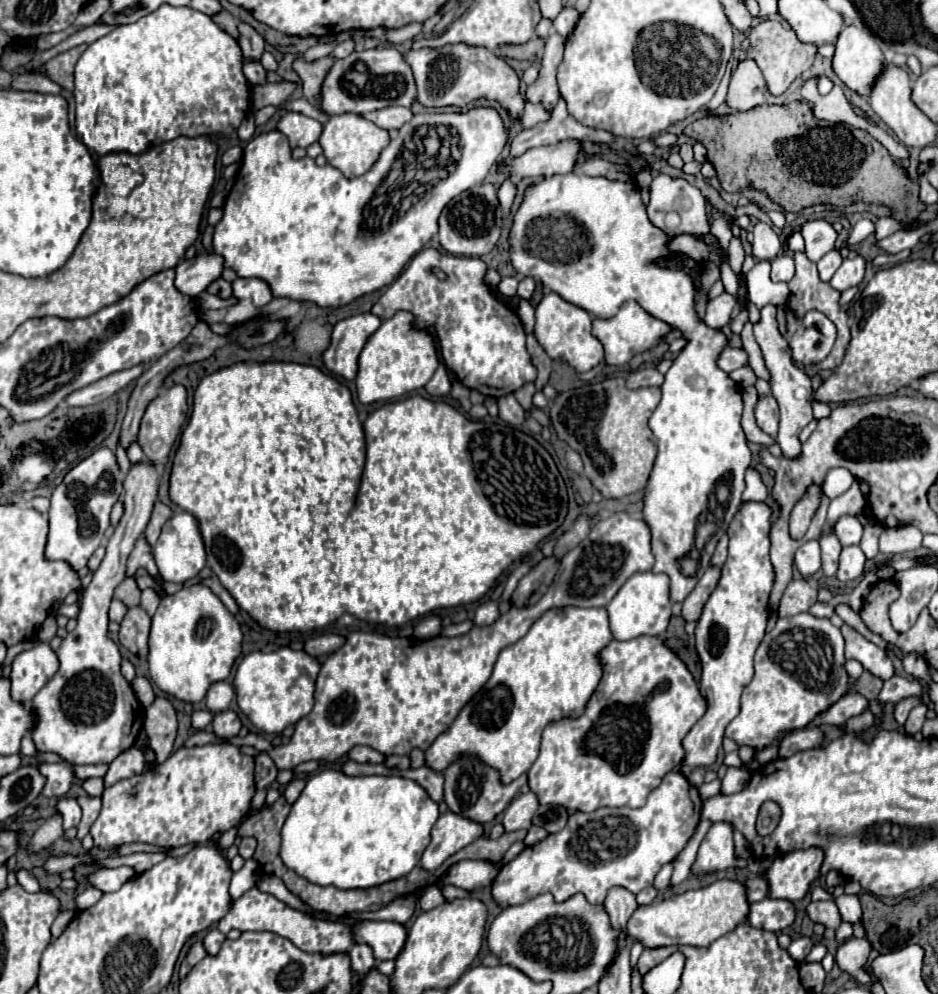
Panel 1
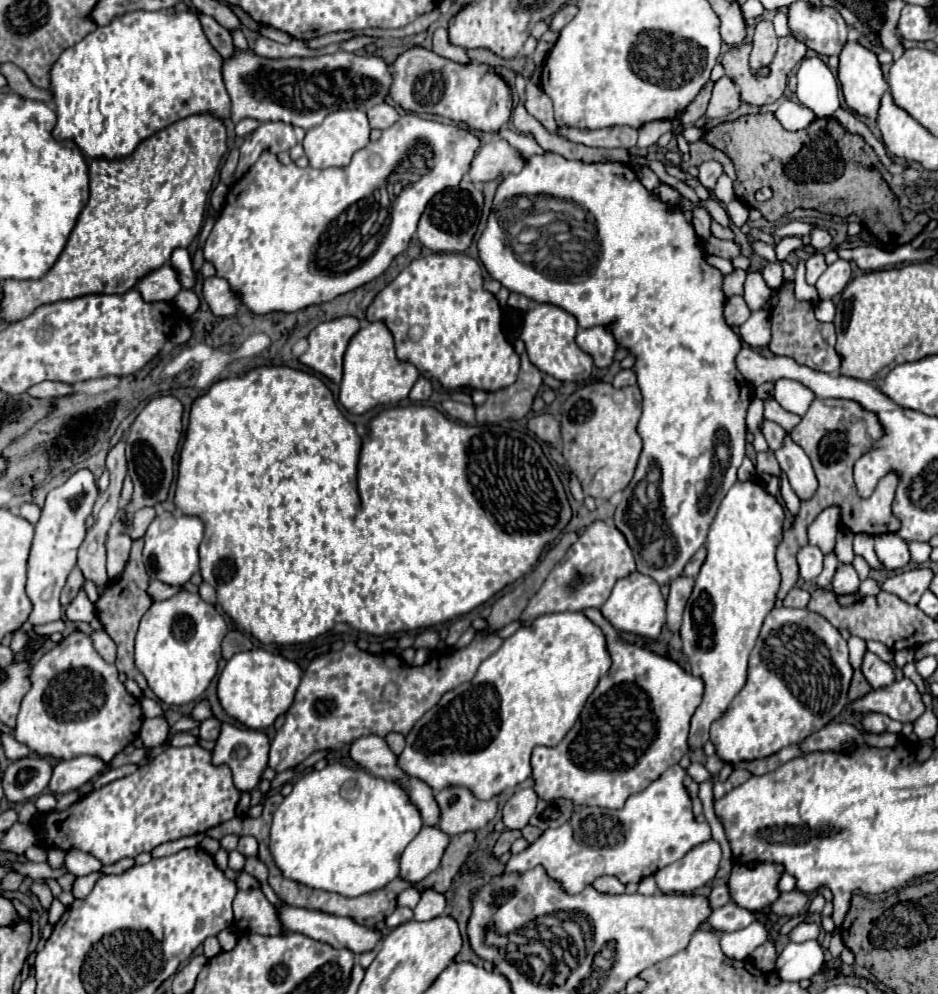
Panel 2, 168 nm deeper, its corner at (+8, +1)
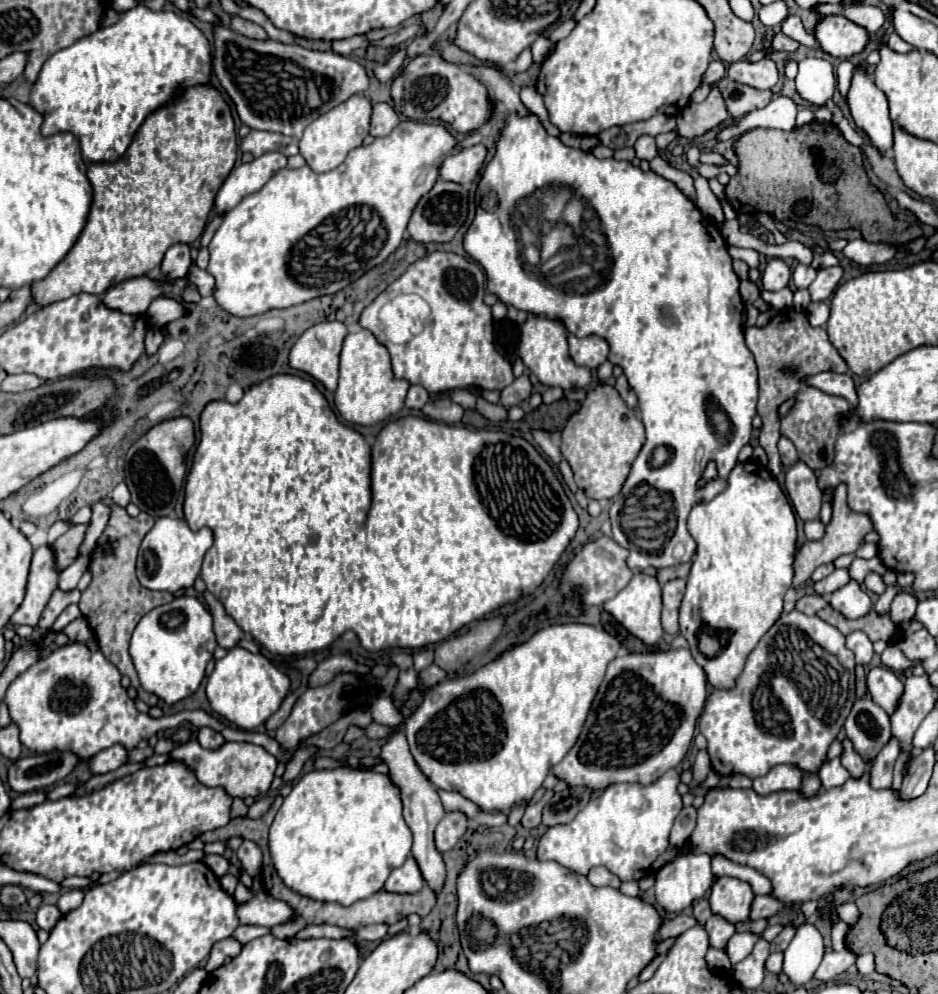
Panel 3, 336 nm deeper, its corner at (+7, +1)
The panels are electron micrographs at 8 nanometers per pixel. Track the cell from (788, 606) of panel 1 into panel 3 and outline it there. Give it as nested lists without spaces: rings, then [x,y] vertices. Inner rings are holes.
[[[804,595],[802,599],[796,601],[796,609],[806,615],[816,615],[816,611],[822,607],[826,607],[826,601],[820,595]]]

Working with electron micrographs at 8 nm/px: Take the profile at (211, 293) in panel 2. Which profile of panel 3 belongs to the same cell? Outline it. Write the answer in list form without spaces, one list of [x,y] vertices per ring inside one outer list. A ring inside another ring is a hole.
[[[192,265],[190,273],[188,273],[188,279],[184,277],[184,279],[178,279],[174,283],[180,285],[180,287],[184,287],[188,281],[198,287],[198,291],[200,291],[202,297],[214,297],[214,277],[210,277],[208,271],[202,271],[196,265]]]

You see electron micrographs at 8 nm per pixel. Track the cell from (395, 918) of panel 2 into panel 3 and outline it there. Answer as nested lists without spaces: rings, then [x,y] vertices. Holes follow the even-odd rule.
[[[368,925],[368,927],[362,927],[356,931],[354,939],[350,941],[382,941],[384,937],[388,935],[388,925]]]

